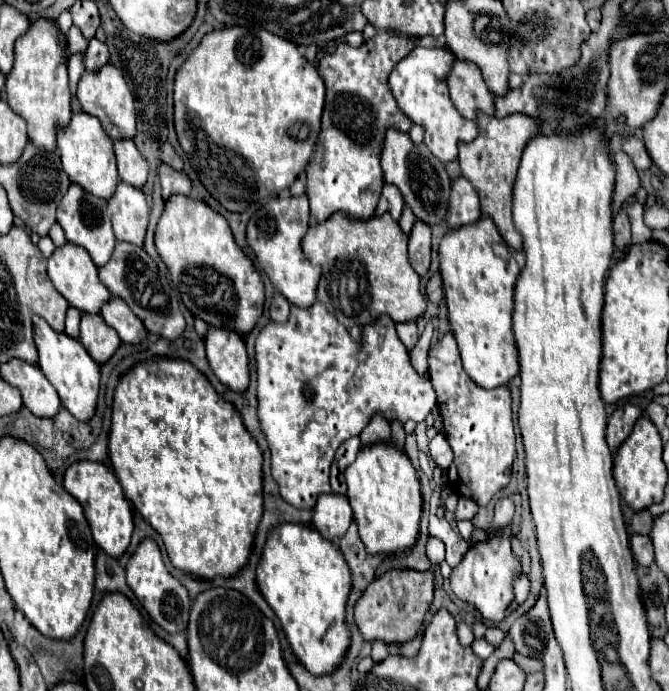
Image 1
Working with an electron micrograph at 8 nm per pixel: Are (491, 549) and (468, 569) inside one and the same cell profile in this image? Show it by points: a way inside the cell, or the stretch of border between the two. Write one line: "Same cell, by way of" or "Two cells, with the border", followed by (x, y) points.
Same cell, by way of (468, 563)

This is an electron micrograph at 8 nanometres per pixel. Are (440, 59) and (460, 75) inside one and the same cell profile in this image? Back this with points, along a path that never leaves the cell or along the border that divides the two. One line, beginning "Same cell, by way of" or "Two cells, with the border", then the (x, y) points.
Two cells, with the border (456, 58), (447, 79), (450, 98), (453, 101), (453, 105), (467, 119), (476, 120)

